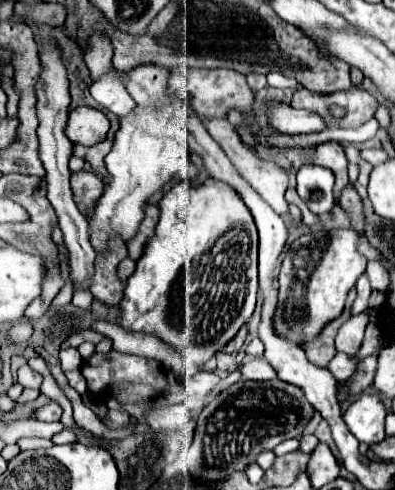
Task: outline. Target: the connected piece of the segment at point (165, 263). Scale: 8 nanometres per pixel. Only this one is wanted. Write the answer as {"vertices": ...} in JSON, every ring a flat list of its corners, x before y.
{"vertices":[[207,177,203,183,181,181,181,183,173,185,163,195,163,199,159,201,159,211,161,211,161,215,159,215,159,223,155,227,155,235,145,245,145,253,137,261,135,273,125,283,125,297,121,301,121,305,119,305,121,307,121,327,125,327,129,331,143,331,143,333,157,335,165,343,173,345,179,353,187,347,189,349,189,355,197,355,197,349,199,349,201,351,201,357,195,357,195,359,197,361,201,359,201,365,203,365,215,353,219,353,227,345,227,341,233,339,233,335,239,331,239,327,243,323,247,323,249,317,255,311,255,295,257,295,257,227,255,227,255,221,253,221,251,211,247,209,247,205,239,197,239,193,229,183,219,181,219,179,213,179,213,177]]}

